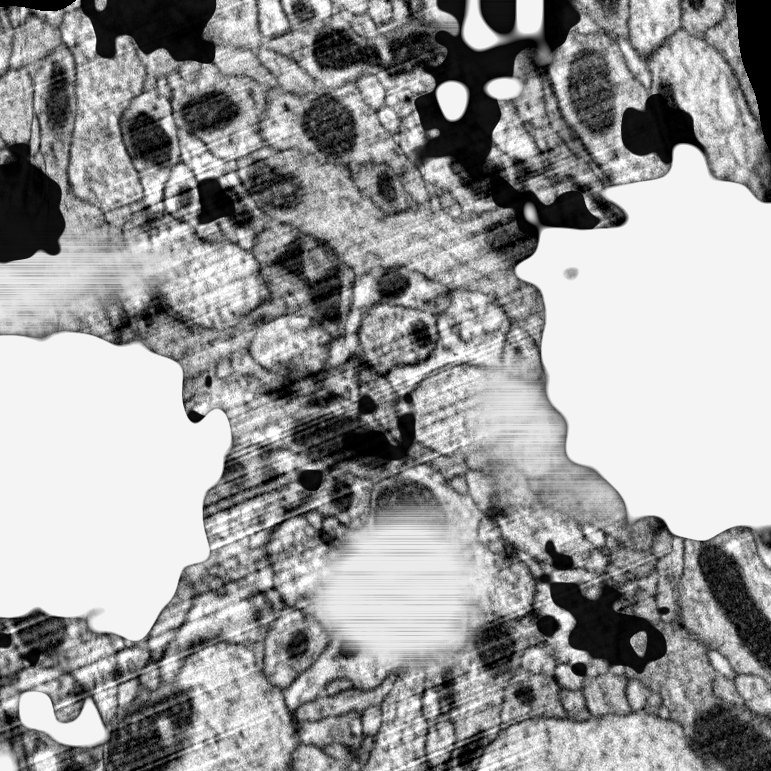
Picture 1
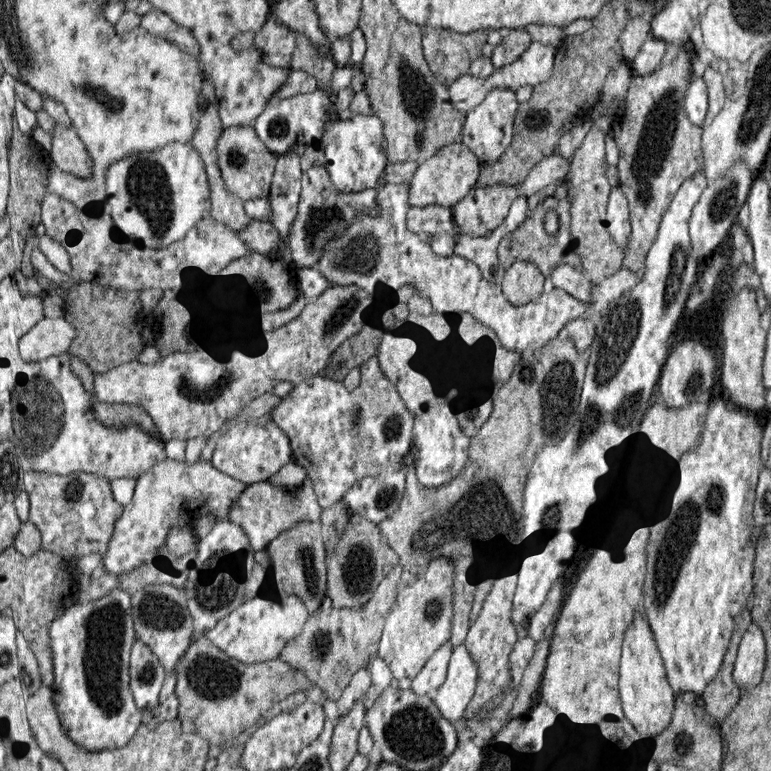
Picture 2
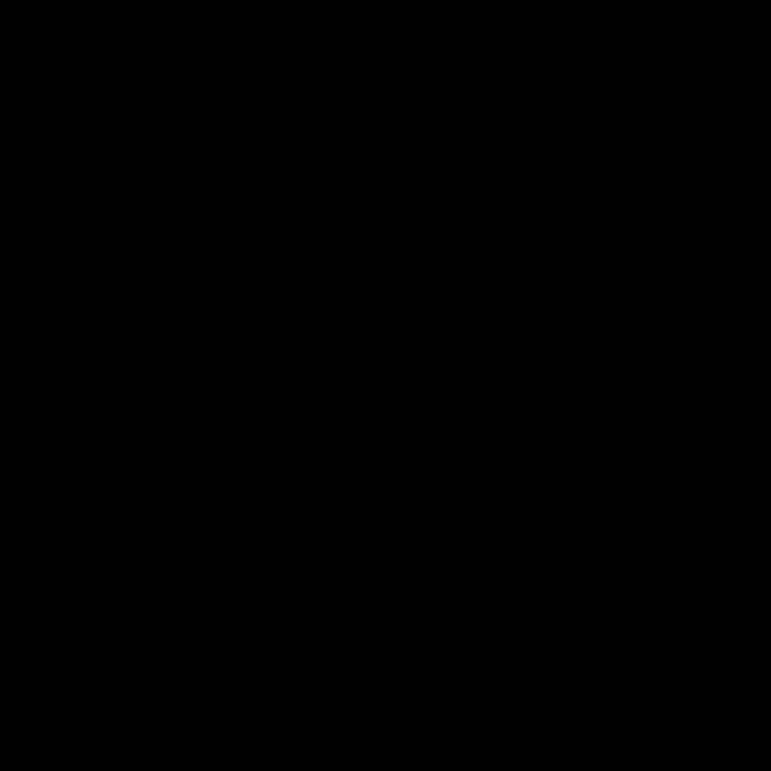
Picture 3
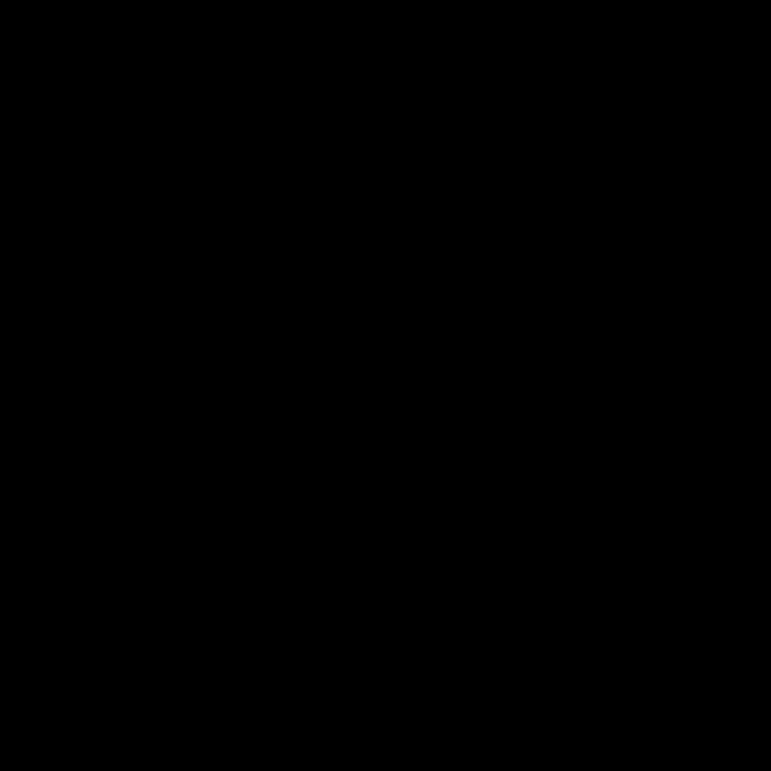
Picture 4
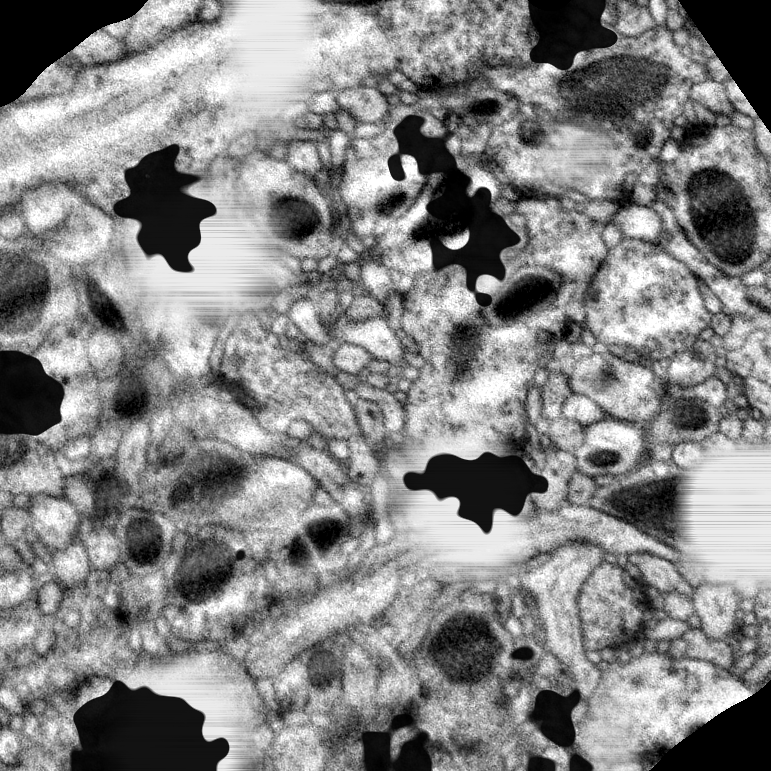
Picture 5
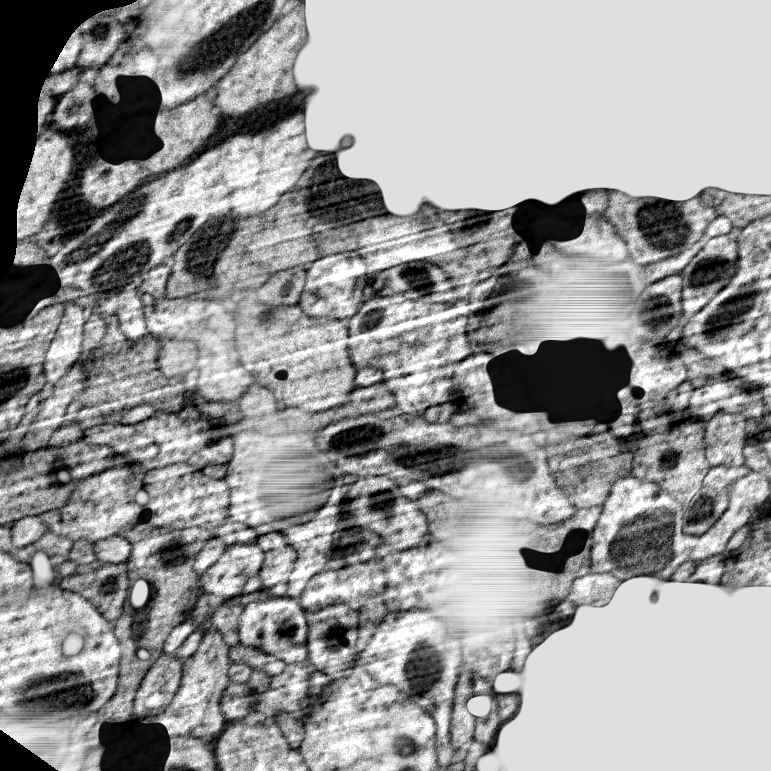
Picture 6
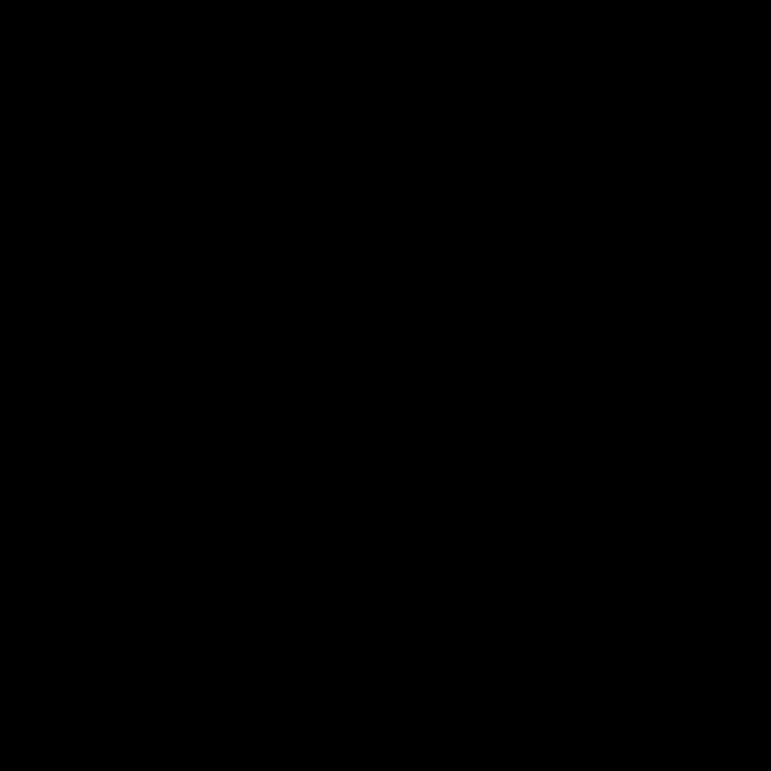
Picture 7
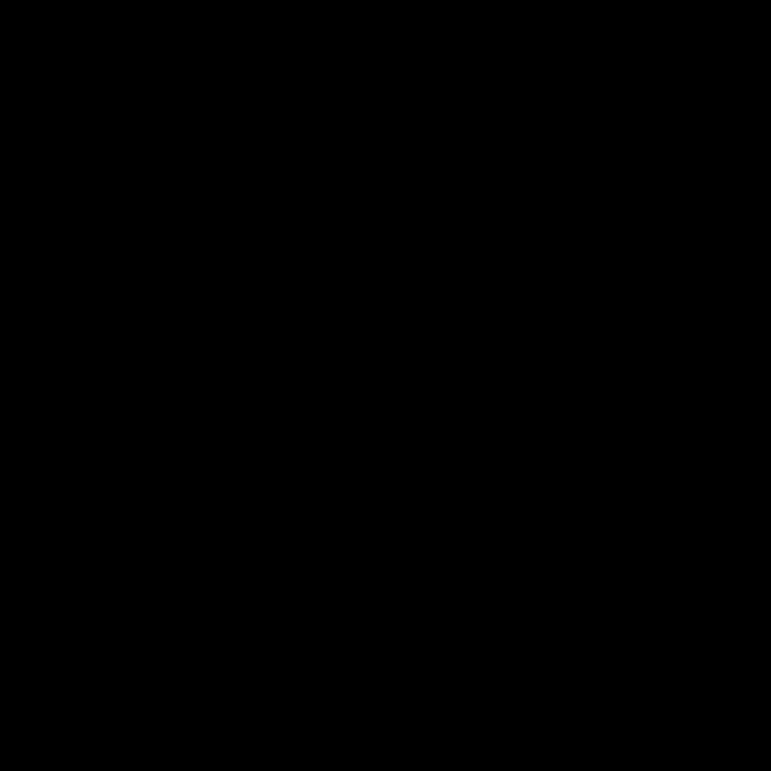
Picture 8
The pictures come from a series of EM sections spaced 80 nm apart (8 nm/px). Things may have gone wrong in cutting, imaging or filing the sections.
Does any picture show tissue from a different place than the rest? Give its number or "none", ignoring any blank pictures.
5

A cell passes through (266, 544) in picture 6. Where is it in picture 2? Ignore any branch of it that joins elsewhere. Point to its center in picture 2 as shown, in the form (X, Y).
(323, 213)

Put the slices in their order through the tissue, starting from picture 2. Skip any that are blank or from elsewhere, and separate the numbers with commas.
2, 6, 1

